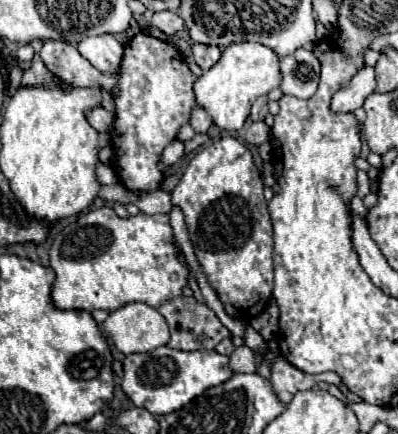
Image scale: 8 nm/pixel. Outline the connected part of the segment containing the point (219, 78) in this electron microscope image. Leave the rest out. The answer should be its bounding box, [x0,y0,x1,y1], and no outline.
[193,42,281,130]

